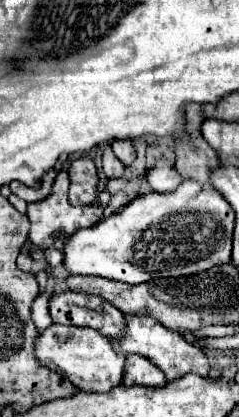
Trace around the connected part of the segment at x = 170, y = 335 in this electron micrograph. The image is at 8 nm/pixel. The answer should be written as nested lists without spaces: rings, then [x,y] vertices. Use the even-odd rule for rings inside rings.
[[[123,315],[123,319],[125,319],[123,337],[111,339],[111,345],[115,345],[115,349],[119,349],[119,353],[137,353],[137,355],[151,359],[157,367],[161,367],[167,381],[173,381],[187,373],[197,373],[201,377],[207,377],[209,363],[207,363],[203,349],[187,343],[183,337],[179,337],[177,331],[163,327],[157,319],[147,317],[147,315]]]

